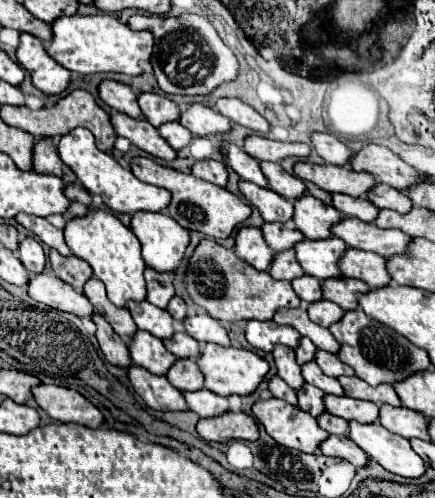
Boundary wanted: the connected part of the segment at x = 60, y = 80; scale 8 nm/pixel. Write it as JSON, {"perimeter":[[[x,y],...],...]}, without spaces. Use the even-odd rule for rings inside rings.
{"perimeter":[[[21,33],[21,43],[17,49],[17,59],[23,69],[31,73],[33,85],[47,95],[59,95],[69,87],[71,73],[59,67],[45,51],[45,45],[29,33]]]}

